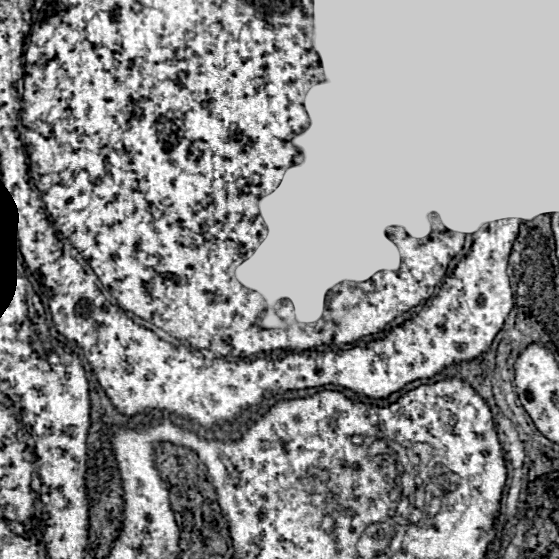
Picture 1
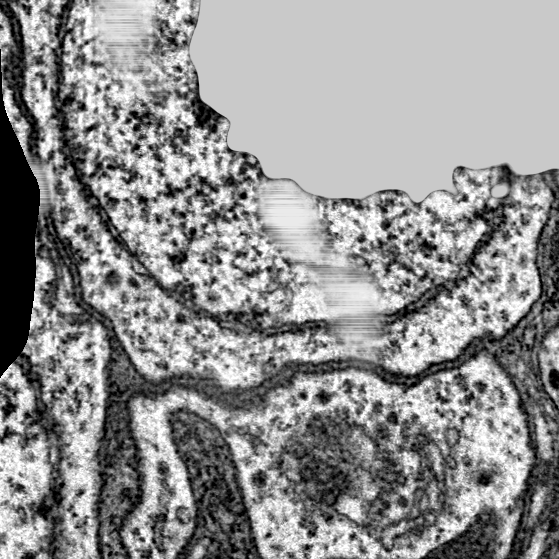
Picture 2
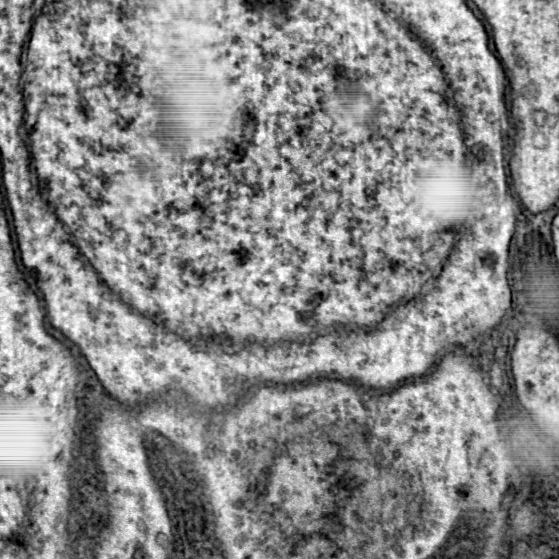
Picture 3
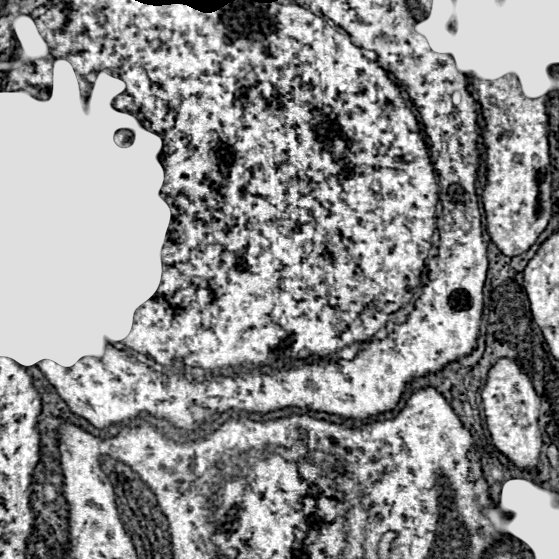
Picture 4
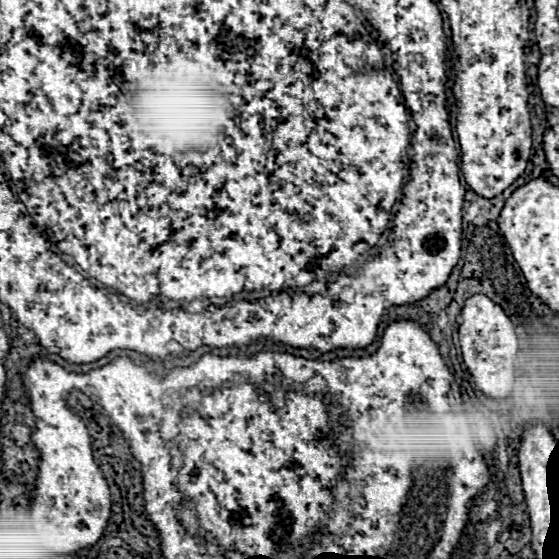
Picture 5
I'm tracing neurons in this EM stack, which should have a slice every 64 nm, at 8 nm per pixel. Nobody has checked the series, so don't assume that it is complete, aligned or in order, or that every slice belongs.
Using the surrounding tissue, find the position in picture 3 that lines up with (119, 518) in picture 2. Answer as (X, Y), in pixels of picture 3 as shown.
(98, 545)

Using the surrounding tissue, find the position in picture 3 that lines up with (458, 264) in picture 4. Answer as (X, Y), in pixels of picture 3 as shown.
(483, 223)

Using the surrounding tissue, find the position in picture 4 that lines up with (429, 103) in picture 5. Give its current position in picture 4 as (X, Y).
(451, 162)

